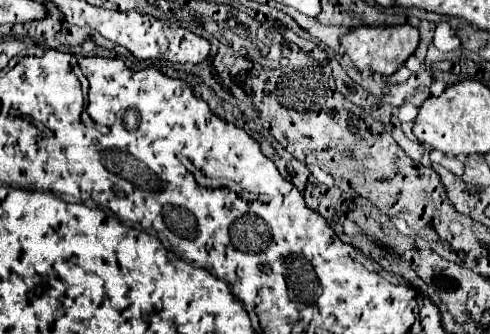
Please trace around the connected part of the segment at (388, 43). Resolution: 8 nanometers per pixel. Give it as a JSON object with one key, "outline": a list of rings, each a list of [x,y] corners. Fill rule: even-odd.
{"outline":[[[396,25],[396,27],[356,27],[342,39],[344,53],[350,57],[354,67],[362,71],[372,71],[380,75],[394,75],[398,67],[406,63],[406,59],[418,47],[418,31],[412,25]]]}

